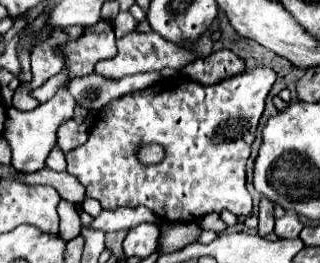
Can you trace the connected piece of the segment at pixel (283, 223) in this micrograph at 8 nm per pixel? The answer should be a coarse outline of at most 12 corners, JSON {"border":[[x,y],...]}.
{"border":[[296,214],[276,220],[274,232],[280,238],[296,238],[302,222]]}

